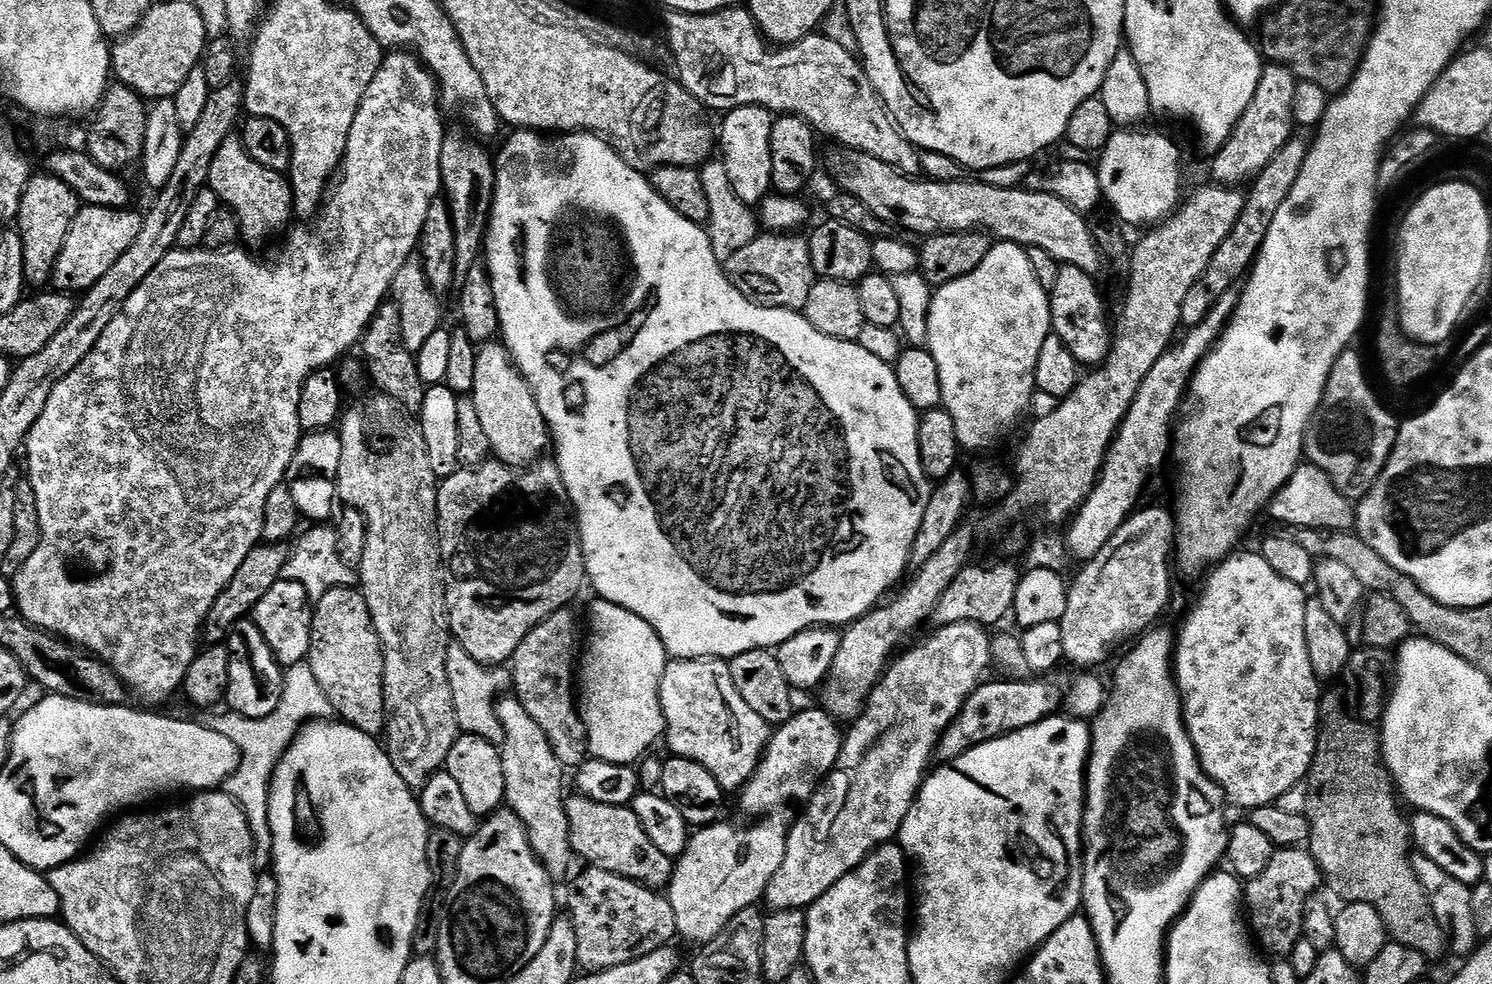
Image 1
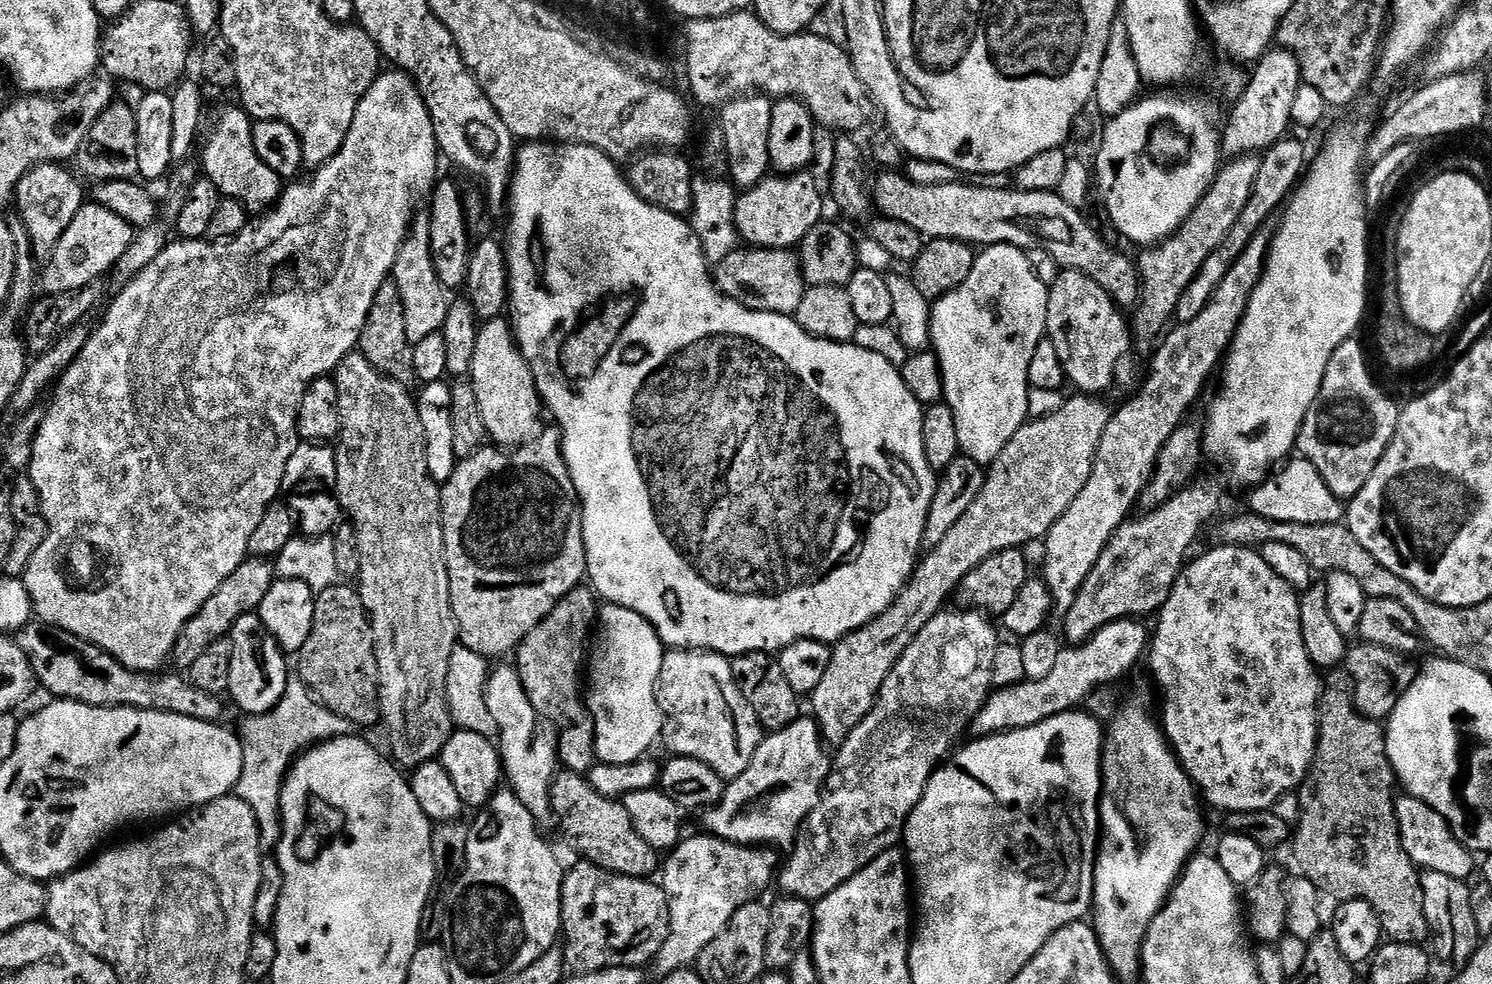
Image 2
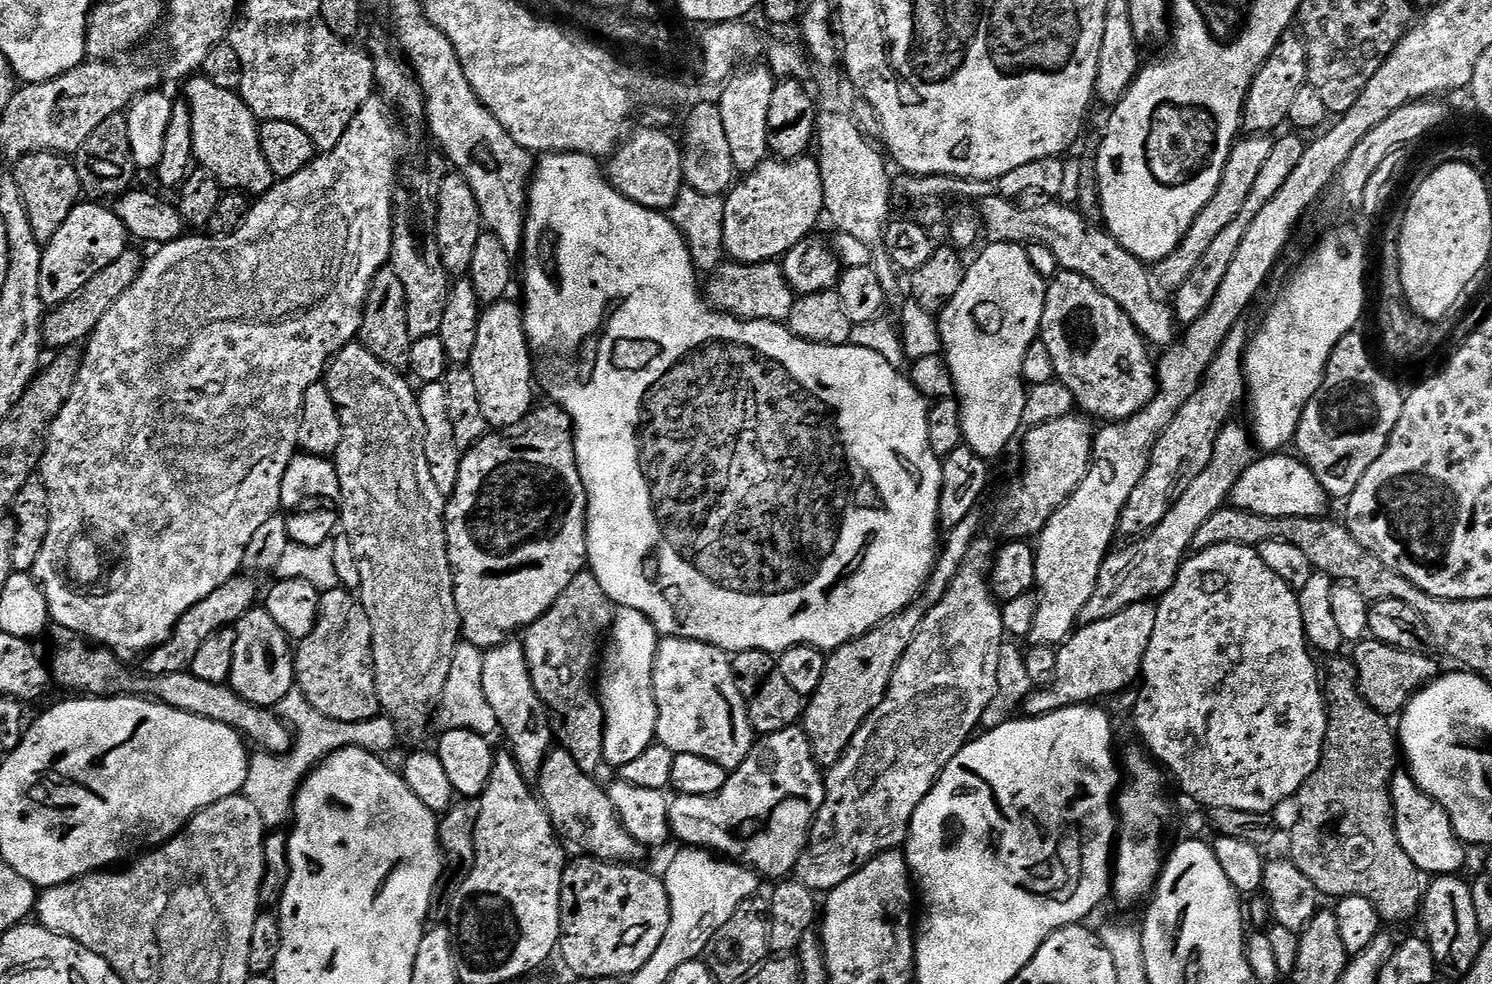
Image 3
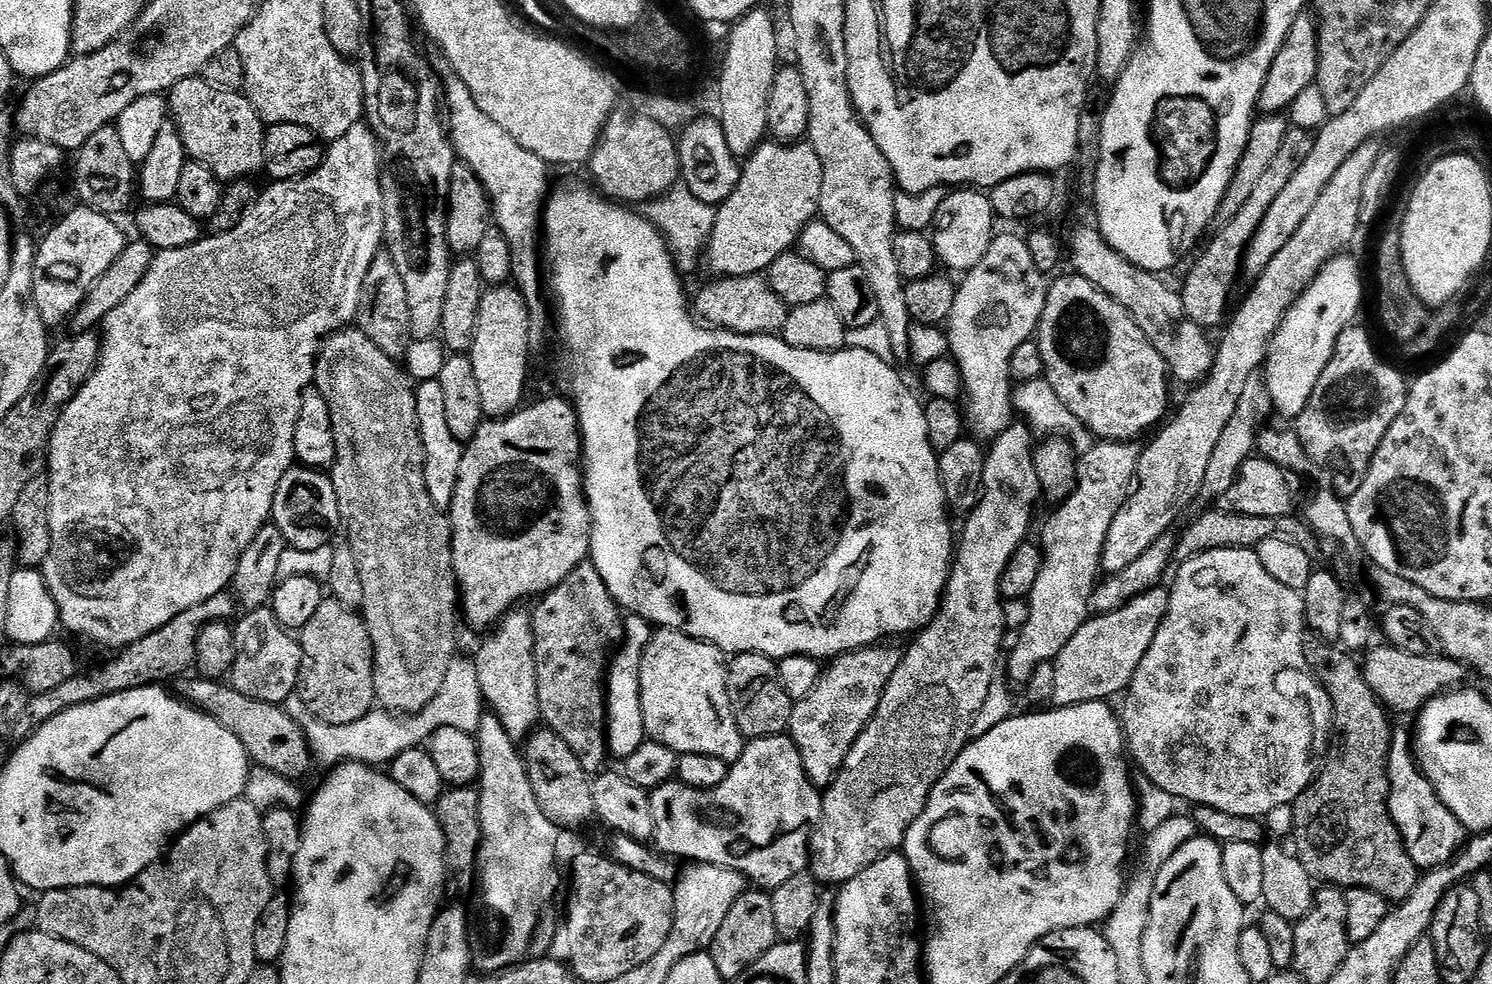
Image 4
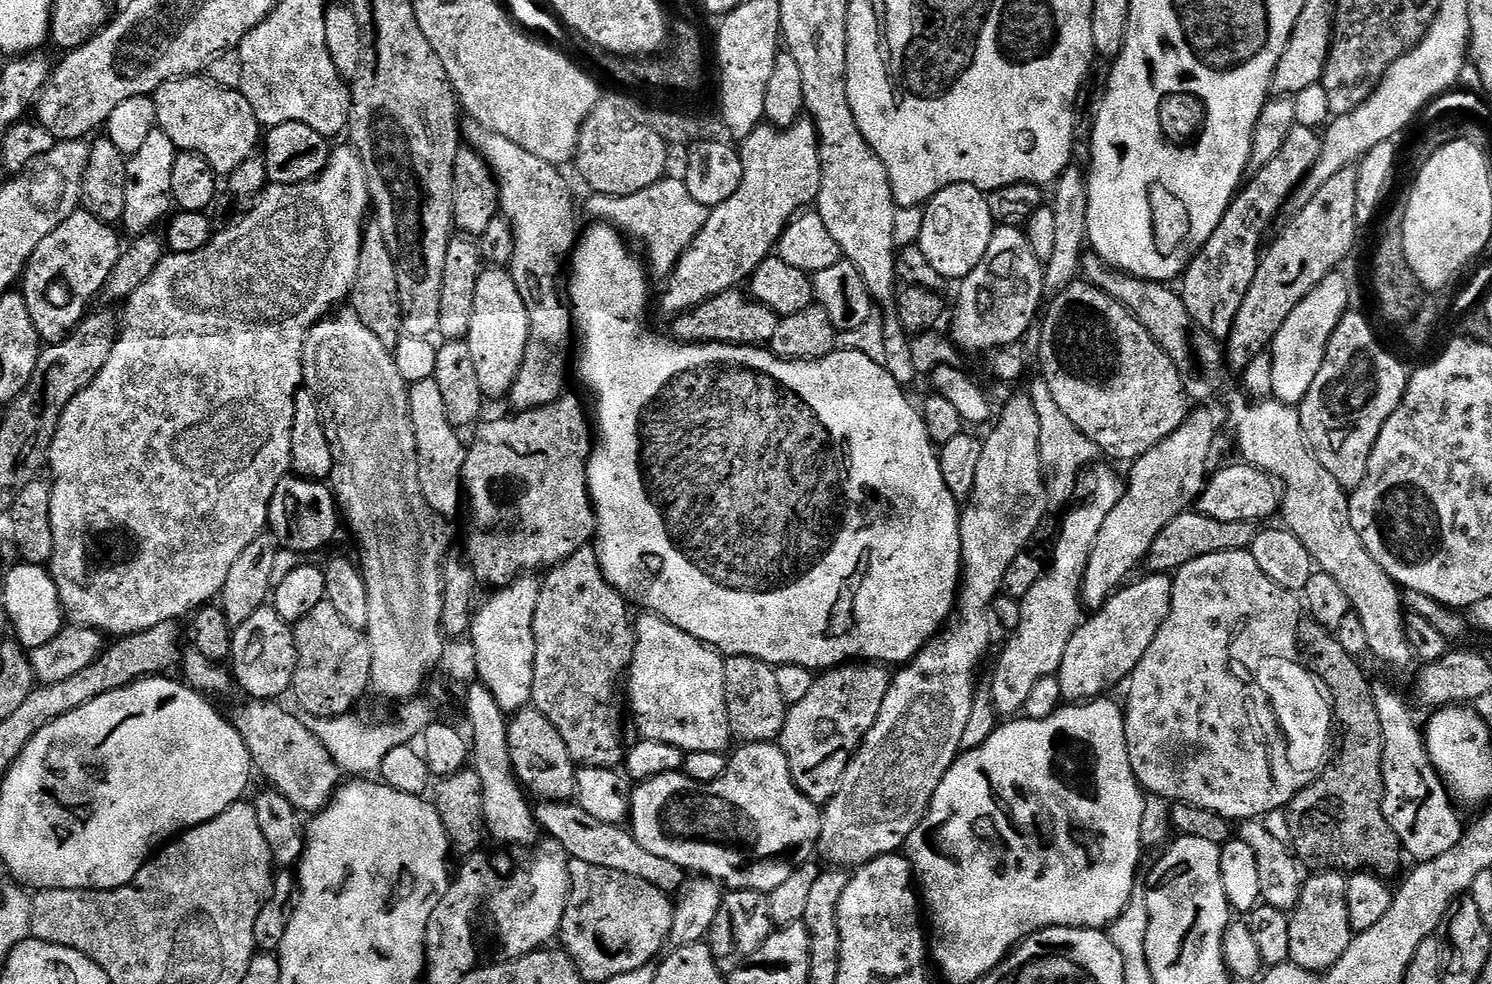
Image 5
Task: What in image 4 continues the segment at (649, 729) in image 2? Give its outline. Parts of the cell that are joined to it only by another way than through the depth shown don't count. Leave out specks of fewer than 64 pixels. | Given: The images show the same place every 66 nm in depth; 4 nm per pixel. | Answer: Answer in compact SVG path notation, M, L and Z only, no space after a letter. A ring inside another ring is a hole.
M629 615L624 622L624 638L619 645L620 653L611 657L606 669L606 731L608 751L617 761L628 759L638 746L646 743L644 719L642 718L642 698L640 697L640 667L644 651L650 641L654 628L641 616Z

